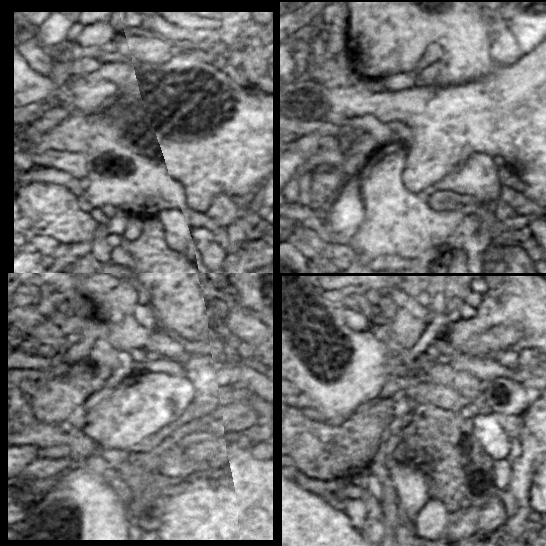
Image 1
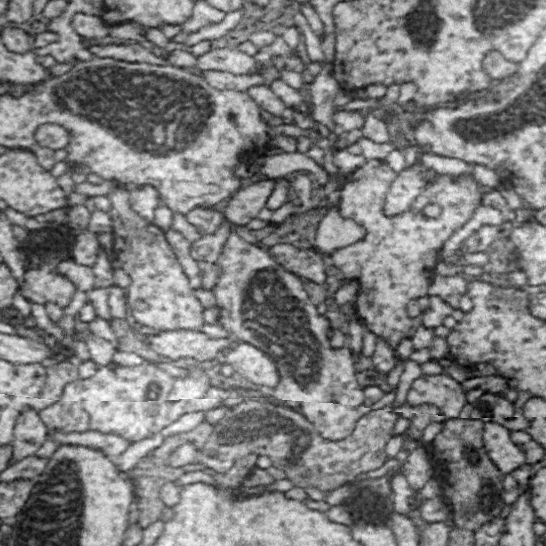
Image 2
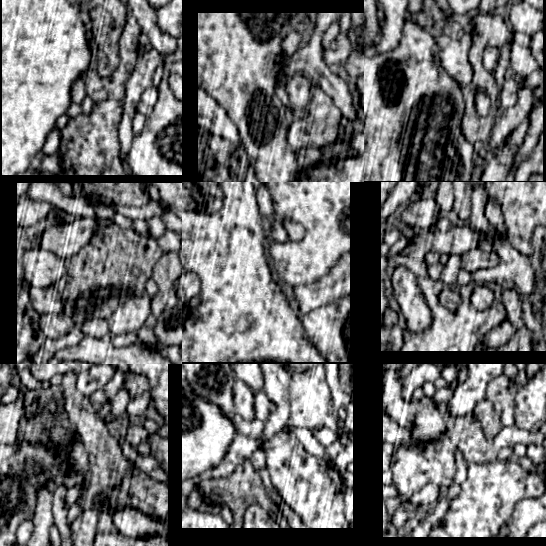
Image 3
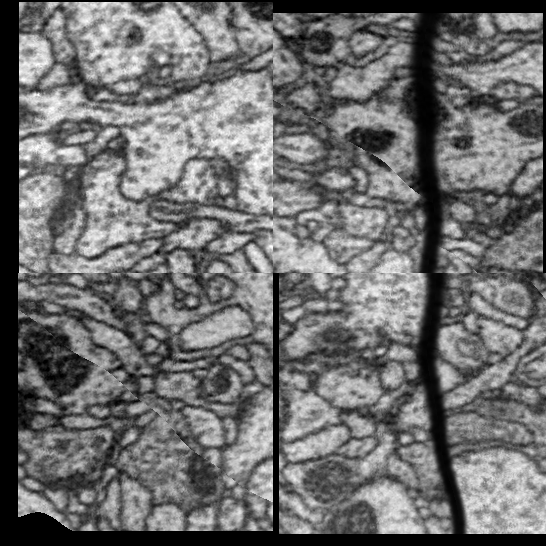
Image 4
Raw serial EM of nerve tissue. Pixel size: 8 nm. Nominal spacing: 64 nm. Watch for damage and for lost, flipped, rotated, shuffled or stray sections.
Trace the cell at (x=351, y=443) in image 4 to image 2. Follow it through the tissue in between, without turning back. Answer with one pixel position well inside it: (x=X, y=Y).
(x=31, y=468)

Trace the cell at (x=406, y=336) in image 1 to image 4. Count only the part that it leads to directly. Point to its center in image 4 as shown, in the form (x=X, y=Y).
(x=129, y=300)

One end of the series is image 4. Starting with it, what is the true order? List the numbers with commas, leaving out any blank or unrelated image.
4, 3, 1, 2

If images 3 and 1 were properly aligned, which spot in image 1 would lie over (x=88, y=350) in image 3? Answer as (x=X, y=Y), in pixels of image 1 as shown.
(x=521, y=481)

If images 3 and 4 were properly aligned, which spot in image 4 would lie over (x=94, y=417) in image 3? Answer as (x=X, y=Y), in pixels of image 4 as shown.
(x=476, y=258)

